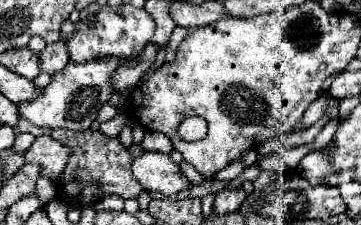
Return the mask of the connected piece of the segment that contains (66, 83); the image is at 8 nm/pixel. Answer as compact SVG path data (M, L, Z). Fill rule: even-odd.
M110 56L108 60L88 60L84 64L74 64L68 62L68 66L62 72L52 74L50 84L40 92L40 98L34 98L32 102L22 102L18 104L20 116L30 120L36 126L44 126L44 128L68 128L68 130L86 130L90 128L90 124L96 120L98 110L110 100L110 94L114 92L108 84L110 74L116 70L116 66L120 62L136 62L138 58L116 58Z

